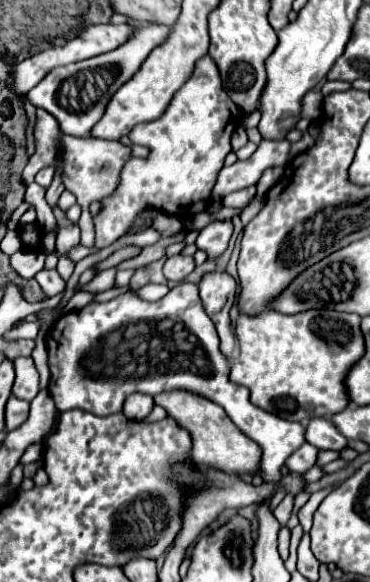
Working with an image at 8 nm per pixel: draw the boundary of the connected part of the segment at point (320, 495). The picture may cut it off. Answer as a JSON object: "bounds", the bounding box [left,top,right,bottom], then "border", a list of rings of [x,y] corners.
{"bounds":[298,488,332,534],"border":[[[326,488],[326,490],[322,490],[322,492],[316,492],[316,494],[312,494],[310,496],[310,500],[300,508],[300,512],[298,512],[298,518],[300,518],[300,526],[304,528],[304,532],[308,534],[310,532],[310,528],[312,528],[312,514],[314,514],[314,510],[318,508],[318,504],[328,496],[332,492],[332,488]]]}

